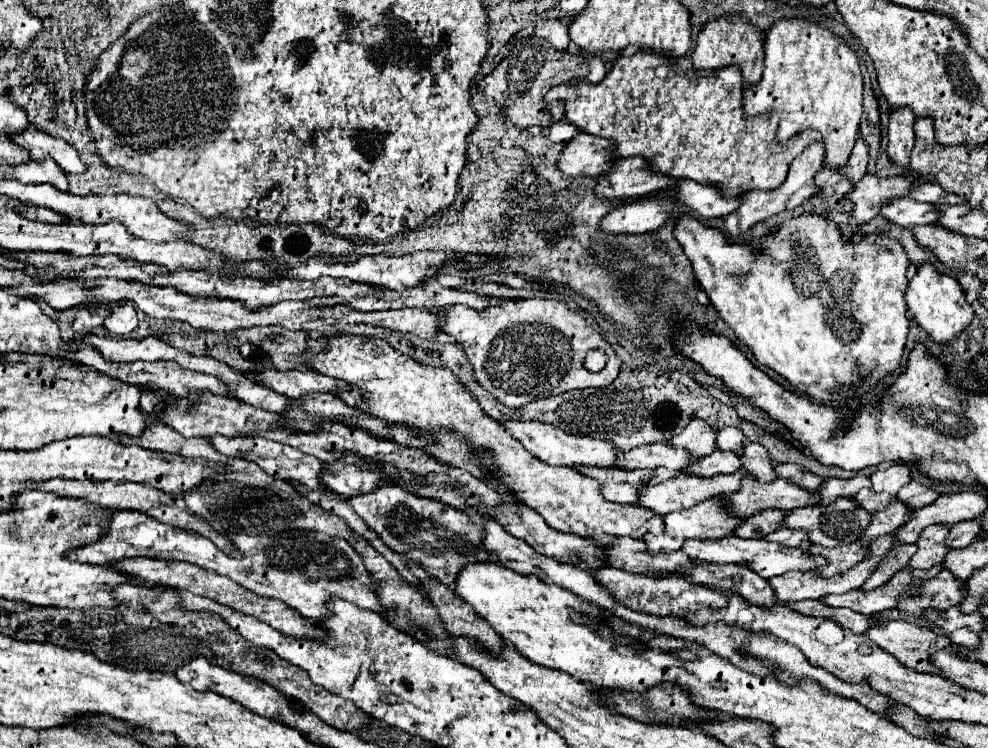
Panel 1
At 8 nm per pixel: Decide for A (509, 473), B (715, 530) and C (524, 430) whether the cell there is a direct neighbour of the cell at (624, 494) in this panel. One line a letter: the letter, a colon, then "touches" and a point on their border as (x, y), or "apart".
A: touches (600, 489)
B: apart
C: touches (595, 466)

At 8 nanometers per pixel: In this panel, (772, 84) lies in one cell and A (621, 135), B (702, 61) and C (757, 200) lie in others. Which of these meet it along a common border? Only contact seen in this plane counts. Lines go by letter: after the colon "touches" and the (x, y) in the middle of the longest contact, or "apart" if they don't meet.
A: touches (777, 124)
B: touches (763, 65)
C: touches (824, 153)

